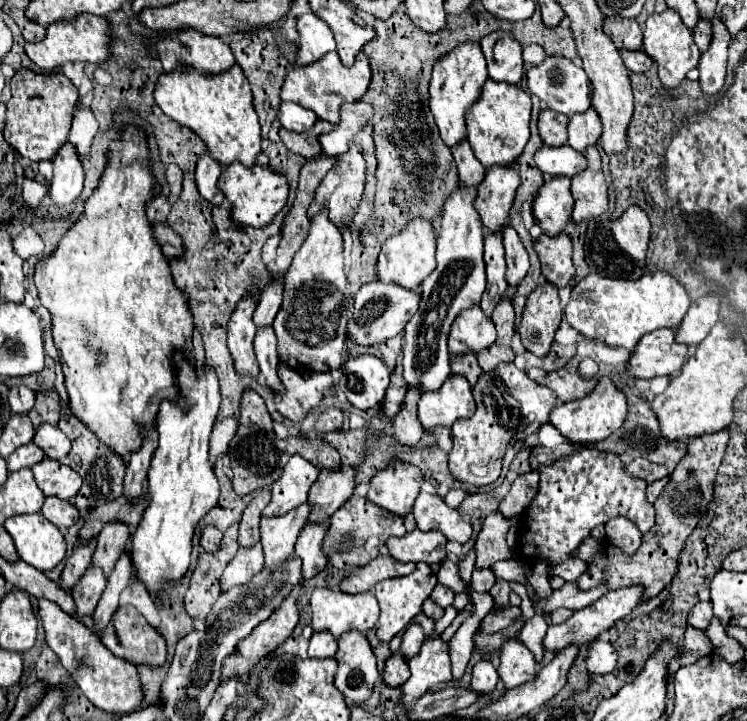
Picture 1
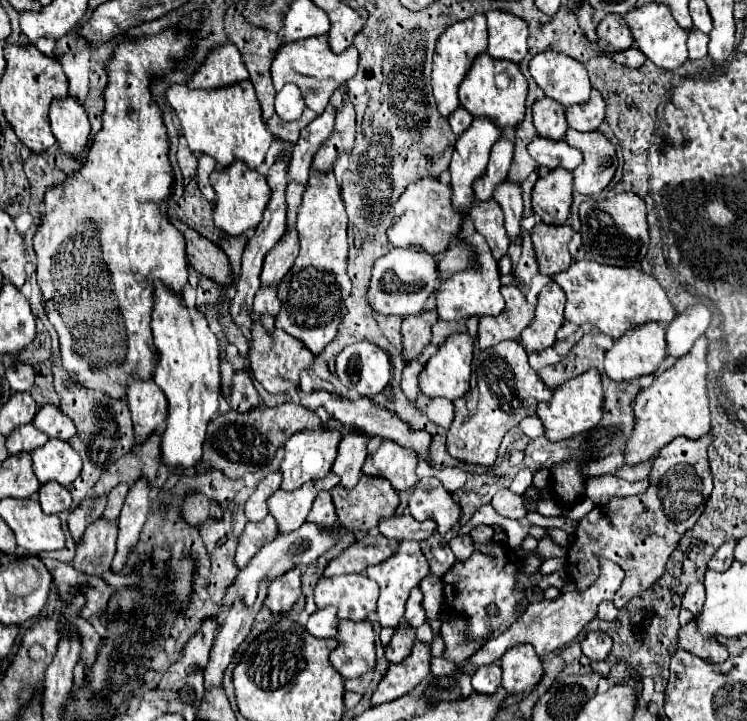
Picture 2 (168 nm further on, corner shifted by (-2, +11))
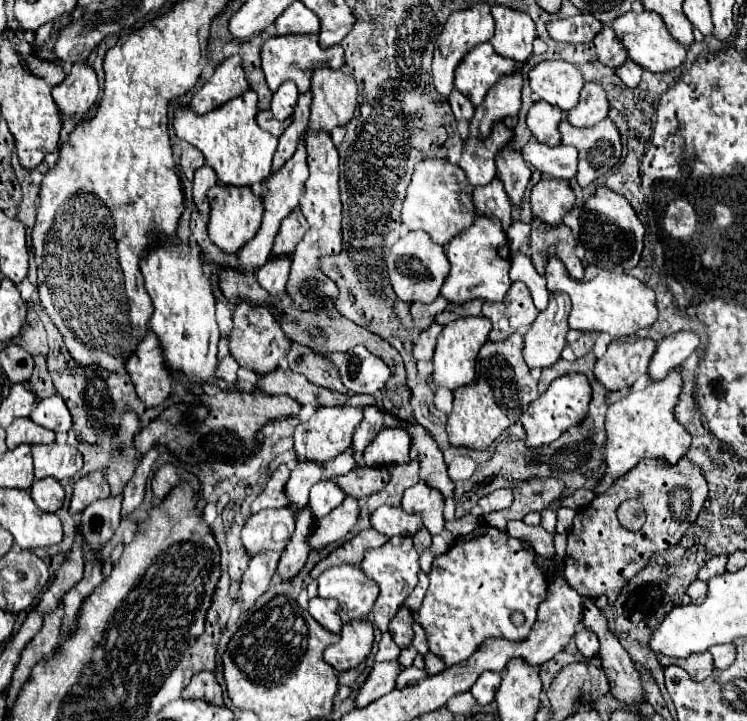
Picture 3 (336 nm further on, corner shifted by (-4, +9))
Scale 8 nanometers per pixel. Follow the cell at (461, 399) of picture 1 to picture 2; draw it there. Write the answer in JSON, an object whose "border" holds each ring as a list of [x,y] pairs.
{"border":[[[456,333],[446,339],[438,353],[420,373],[420,391],[426,397],[464,397],[470,389],[474,339],[466,333]]]}

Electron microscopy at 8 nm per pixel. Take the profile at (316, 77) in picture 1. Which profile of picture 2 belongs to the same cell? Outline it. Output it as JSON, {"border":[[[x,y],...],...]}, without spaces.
{"border":[[[320,35],[320,37],[286,43],[276,53],[276,59],[270,71],[272,71],[272,81],[274,81],[276,91],[280,91],[286,83],[294,83],[300,87],[306,105],[314,109],[316,113],[324,113],[330,95],[340,85],[346,85],[348,79],[356,75],[356,69],[358,69],[358,51],[354,49],[354,45],[350,45],[346,51],[336,55],[332,53],[332,49],[328,49],[328,35]]]}

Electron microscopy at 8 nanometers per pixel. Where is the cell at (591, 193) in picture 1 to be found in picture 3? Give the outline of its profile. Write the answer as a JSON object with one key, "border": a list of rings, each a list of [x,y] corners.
{"border":[[[608,117],[586,129],[578,129],[562,119],[558,131],[562,145],[574,145],[578,149],[576,179],[582,187],[604,177],[620,159],[620,133]]]}

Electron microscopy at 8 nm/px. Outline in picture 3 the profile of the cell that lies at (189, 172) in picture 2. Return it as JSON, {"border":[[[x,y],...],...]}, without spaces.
{"border":[[[182,143],[182,157],[180,157],[180,165],[188,177],[188,181],[194,179],[194,171],[200,169],[204,165],[204,157],[200,155],[198,149],[190,147],[188,143]]]}

